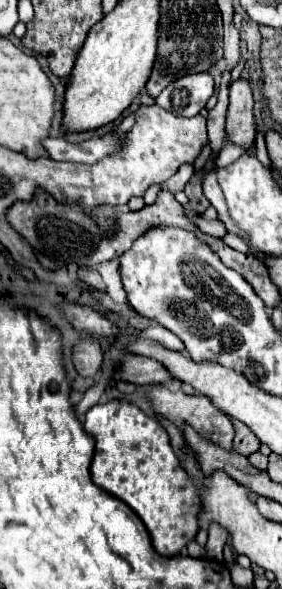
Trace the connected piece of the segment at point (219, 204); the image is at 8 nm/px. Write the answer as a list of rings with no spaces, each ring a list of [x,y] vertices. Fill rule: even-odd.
[[[215,168],[208,175],[206,174],[203,178],[203,193],[205,197],[209,200],[210,204],[217,210],[218,219],[220,219],[226,226],[228,232],[232,232],[242,237],[245,236],[241,229],[233,222],[232,218],[229,216],[225,198],[223,196],[222,190],[219,187],[217,179],[212,179],[215,177]]]

